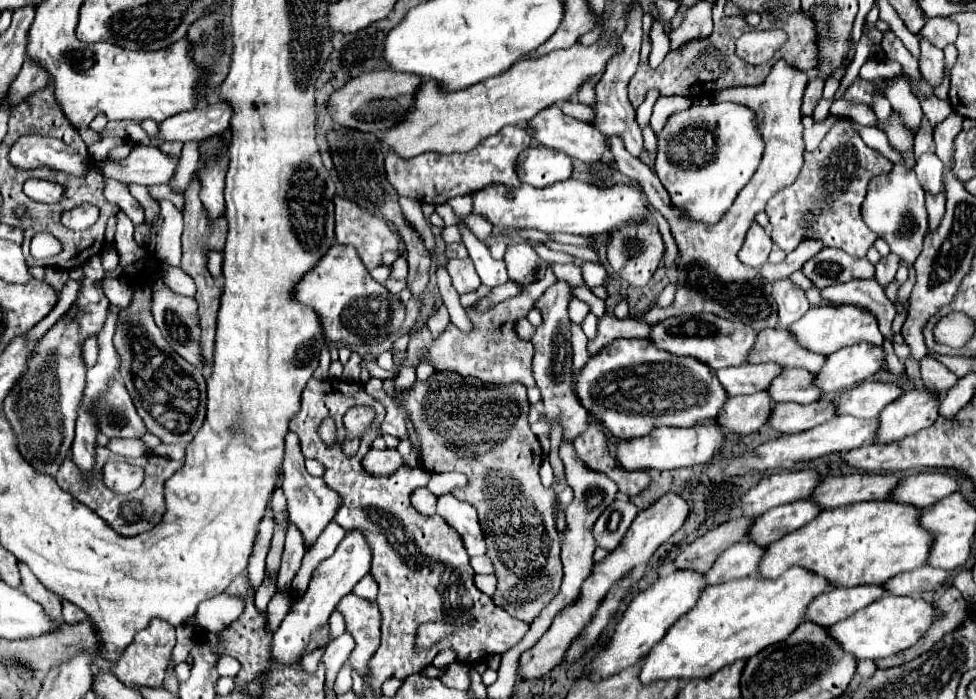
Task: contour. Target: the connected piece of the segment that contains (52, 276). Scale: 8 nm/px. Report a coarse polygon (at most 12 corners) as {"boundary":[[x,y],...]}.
{"boundary":[[46,267],[46,281],[60,293],[68,279],[68,270]]}

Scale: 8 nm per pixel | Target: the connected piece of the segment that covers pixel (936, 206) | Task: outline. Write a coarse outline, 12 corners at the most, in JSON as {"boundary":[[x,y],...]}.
{"boundary":[[944,194],[926,196],[930,230],[944,216]]}

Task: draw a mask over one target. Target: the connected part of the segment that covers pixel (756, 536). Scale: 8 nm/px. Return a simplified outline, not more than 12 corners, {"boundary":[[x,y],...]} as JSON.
{"boundary":[[806,500],[772,508],[754,520],[748,540],[766,548],[816,518]]}

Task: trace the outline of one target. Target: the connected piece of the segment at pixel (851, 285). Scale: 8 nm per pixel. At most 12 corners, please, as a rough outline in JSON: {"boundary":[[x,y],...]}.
{"boundary":[[876,278],[828,286],[830,302],[866,306],[876,314],[880,332],[904,360],[910,352],[892,332],[896,306]]}

